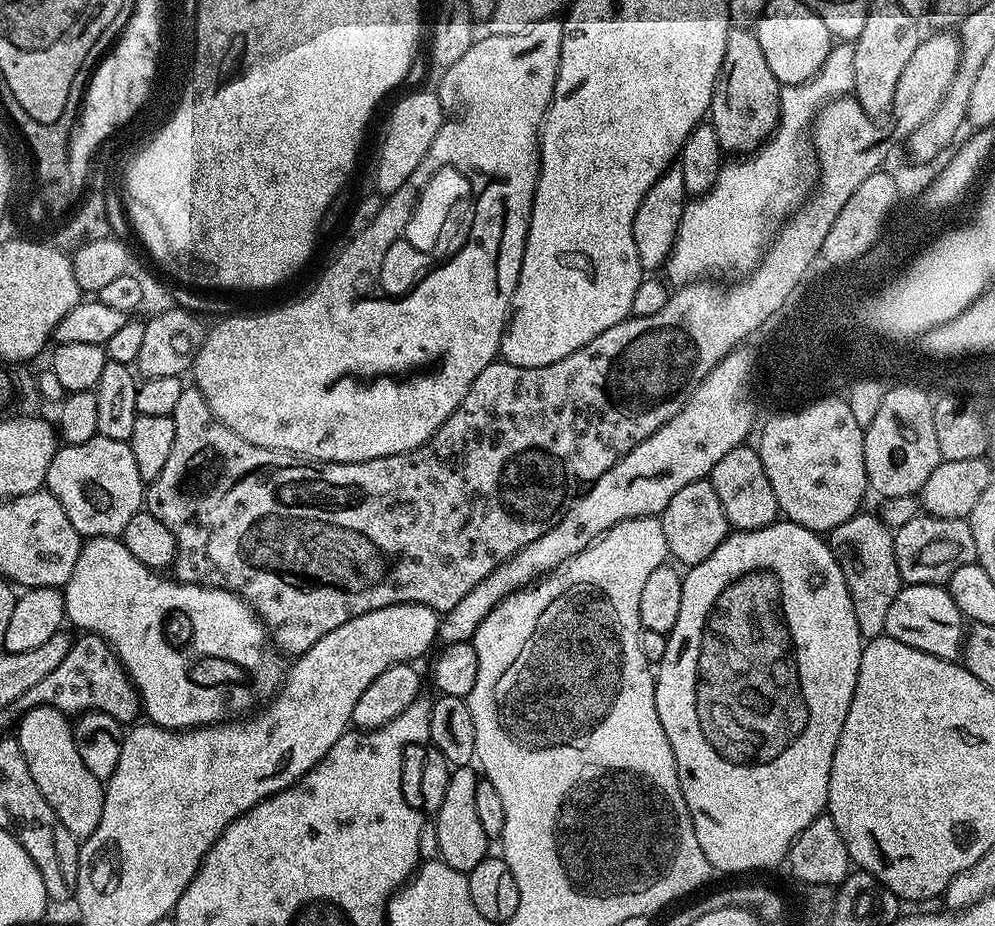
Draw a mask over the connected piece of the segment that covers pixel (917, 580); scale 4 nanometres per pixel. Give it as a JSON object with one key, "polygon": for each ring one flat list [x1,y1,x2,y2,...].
{"polygon":[[921,514,895,529,892,541,894,562,898,564,898,574,904,584,944,586,947,585,950,574,958,570,958,566,977,563,974,536,967,519,938,518]]}

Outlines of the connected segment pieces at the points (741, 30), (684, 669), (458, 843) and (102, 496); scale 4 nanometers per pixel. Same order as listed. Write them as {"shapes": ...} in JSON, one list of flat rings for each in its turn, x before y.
{"shapes":[[[748,26,729,27,726,58,716,79,710,109,710,122,725,153,751,154,772,137,780,120,781,87,762,55,762,45,755,31]],[[787,518,777,519,775,524,758,530,733,531,720,543,718,550,710,554,710,558,691,565,683,573,682,606,678,610,678,622,674,622,667,637,666,654,654,672,656,709,658,722,662,722,662,730,666,730,666,742,670,742,670,750,674,750,678,782,682,786,682,798,686,798,686,806,692,815,694,834,698,834,698,846,702,846,702,854,706,854,713,869,719,871,720,868,724,872,772,868,787,857,796,836,802,834,814,818,825,815,830,762,834,762,834,750,846,722,846,710,850,710,850,698,854,698,858,666,864,653,866,641,854,618,854,602,850,602,850,590,837,553,821,533,811,532,806,526,798,526]],[[472,766,453,767,450,782,446,785,446,795,442,806,434,813,434,823,438,834,438,856,449,869,466,874,478,866,489,855,490,837,482,830,478,818,478,782,481,777]],[[99,434,90,438,90,442,57,447,50,462,46,488,58,498,62,510,66,510,66,518,70,518,70,526,74,526,81,538,123,537,130,518,146,504,146,481,138,474,131,444]]]}

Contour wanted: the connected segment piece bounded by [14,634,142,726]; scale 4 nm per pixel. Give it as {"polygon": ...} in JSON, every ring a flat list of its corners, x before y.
{"polygon":[[84,634,81,637,81,640,73,639,70,654,62,658,61,664,51,674,46,674,38,686,30,686,30,690,26,690,26,694,16,700,15,711,23,714,29,708,48,704,65,714,101,712,110,714,110,718,119,724,131,725,137,719,135,716,141,715,142,705,127,670,101,636]]}

